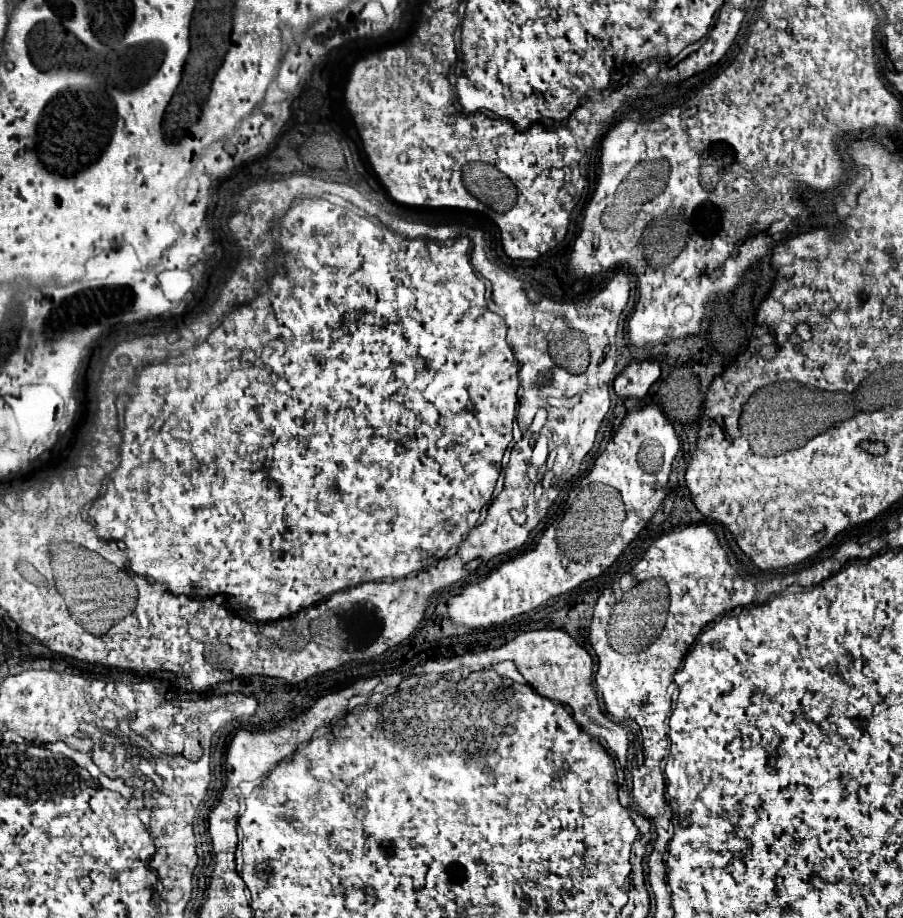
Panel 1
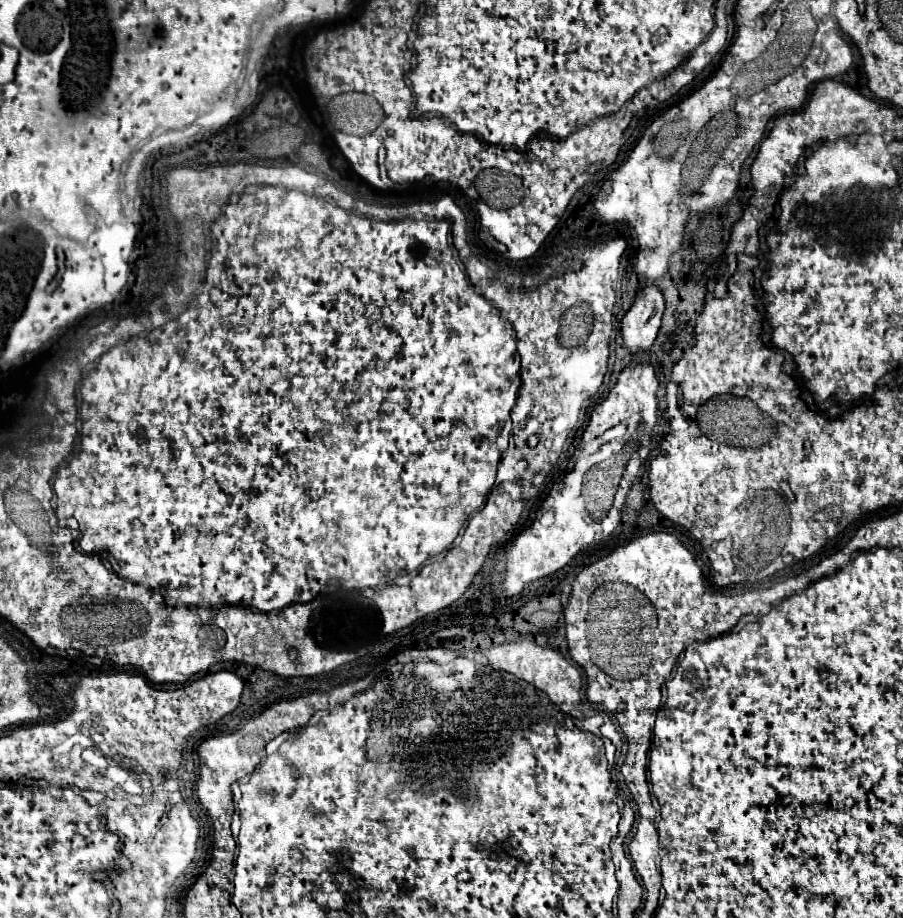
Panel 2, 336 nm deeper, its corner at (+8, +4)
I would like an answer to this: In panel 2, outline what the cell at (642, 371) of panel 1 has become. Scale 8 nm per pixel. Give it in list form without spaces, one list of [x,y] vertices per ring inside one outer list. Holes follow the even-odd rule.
[[[647,286],[637,294],[635,304],[621,322],[623,346],[631,354],[637,354],[639,350],[649,350],[653,346],[661,328],[663,308],[663,294],[655,286]]]

